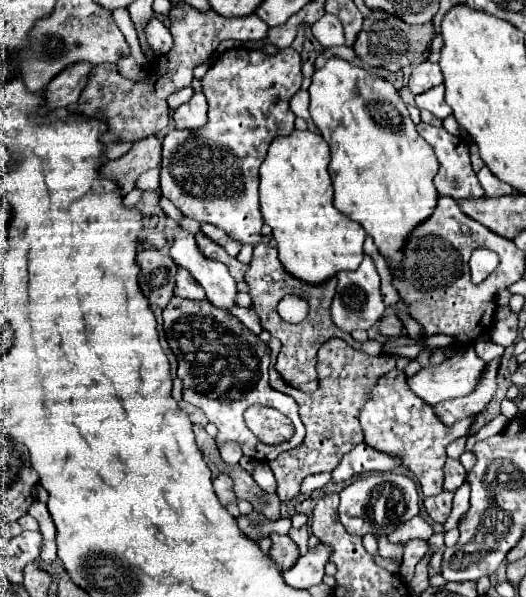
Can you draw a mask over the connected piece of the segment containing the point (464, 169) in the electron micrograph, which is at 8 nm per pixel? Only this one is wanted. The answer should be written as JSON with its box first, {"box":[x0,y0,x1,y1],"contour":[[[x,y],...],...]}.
{"box":[418,123,486,201],"contour":[[[420,123],[420,125],[418,125],[418,133],[420,133],[420,135],[434,147],[434,151],[436,151],[436,157],[438,157],[438,163],[440,163],[440,171],[438,171],[438,175],[436,175],[436,179],[434,179],[434,185],[436,185],[436,189],[438,189],[440,195],[452,197],[452,199],[456,199],[456,201],[460,201],[460,199],[480,199],[480,197],[486,197],[482,185],[478,183],[476,173],[472,171],[470,155],[468,155],[468,145],[466,145],[462,139],[446,133],[444,127],[432,127],[432,125],[426,125],[426,123]]]}

